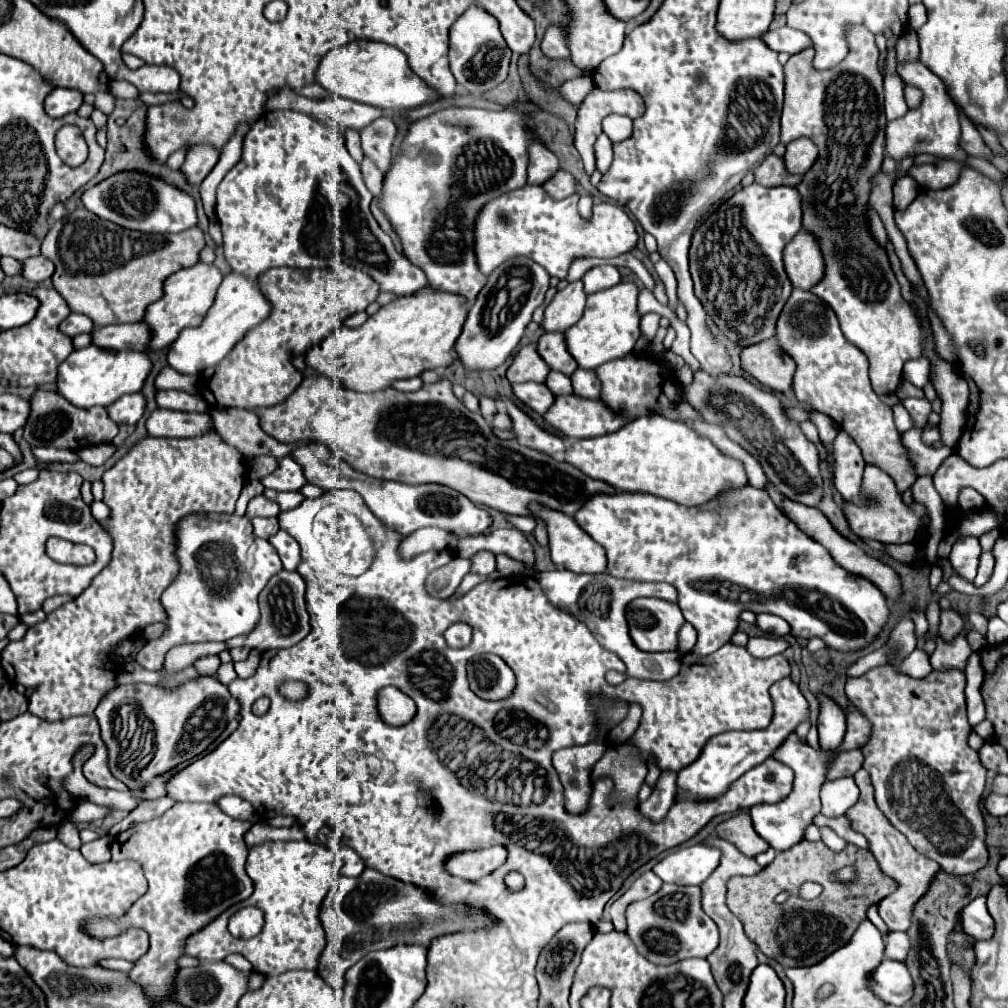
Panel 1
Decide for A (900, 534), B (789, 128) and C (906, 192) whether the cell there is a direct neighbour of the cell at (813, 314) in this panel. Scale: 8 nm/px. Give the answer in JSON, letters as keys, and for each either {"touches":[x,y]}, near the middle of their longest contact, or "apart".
{"A":{"touches":[888,474]},"B":{"touches":[848,339]},"C":"apart"}

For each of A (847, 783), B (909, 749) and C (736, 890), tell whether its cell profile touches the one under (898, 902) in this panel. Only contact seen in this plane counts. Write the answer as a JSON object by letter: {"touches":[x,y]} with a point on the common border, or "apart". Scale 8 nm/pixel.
{"A":{"touches":[858,797]},"B":{"touches":[893,826]},"C":{"touches":[884,874]}}

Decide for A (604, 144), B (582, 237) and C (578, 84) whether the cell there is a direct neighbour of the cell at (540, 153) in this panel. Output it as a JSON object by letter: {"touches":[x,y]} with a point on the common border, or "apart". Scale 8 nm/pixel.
{"A":"apart","B":{"touches":[534,184]},"C":"apart"}

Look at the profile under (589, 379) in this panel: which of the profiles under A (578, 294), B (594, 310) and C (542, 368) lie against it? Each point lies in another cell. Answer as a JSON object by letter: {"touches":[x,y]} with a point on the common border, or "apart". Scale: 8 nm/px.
{"A":"apart","B":{"touches":[586,368]},"C":"apart"}

